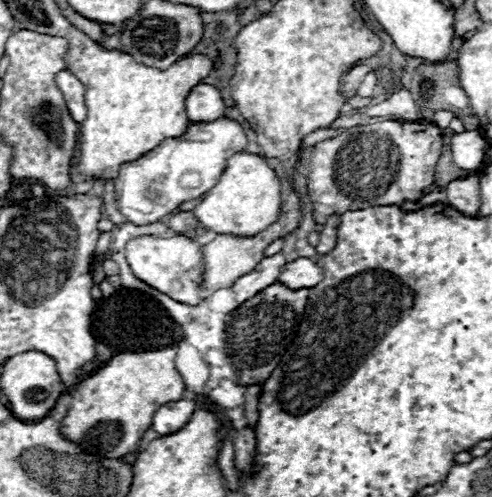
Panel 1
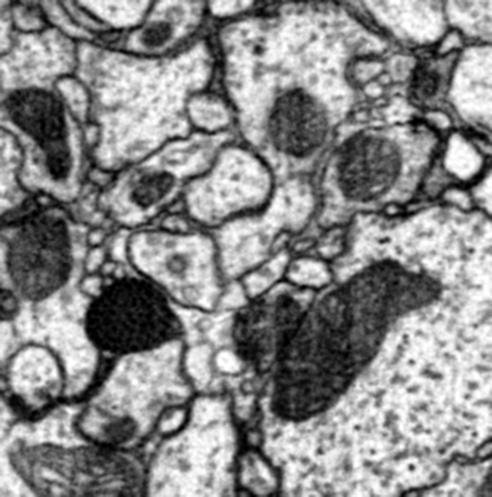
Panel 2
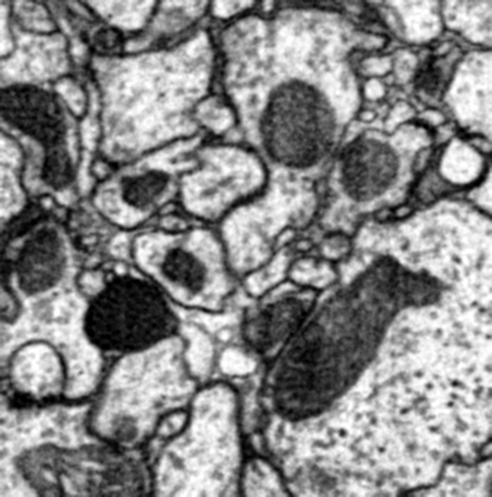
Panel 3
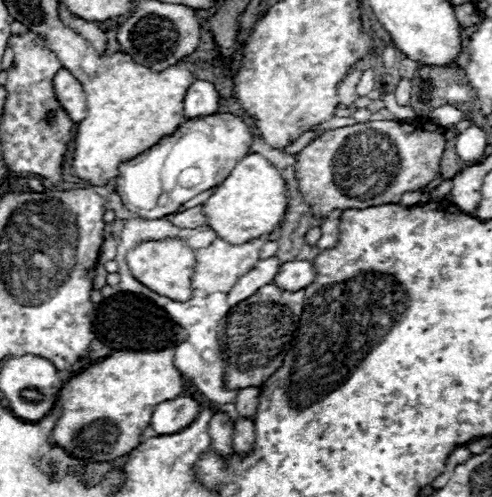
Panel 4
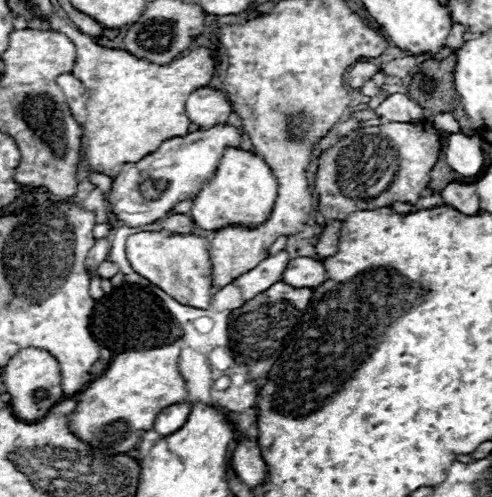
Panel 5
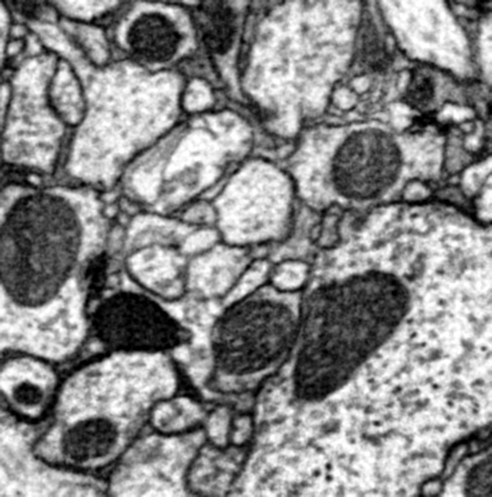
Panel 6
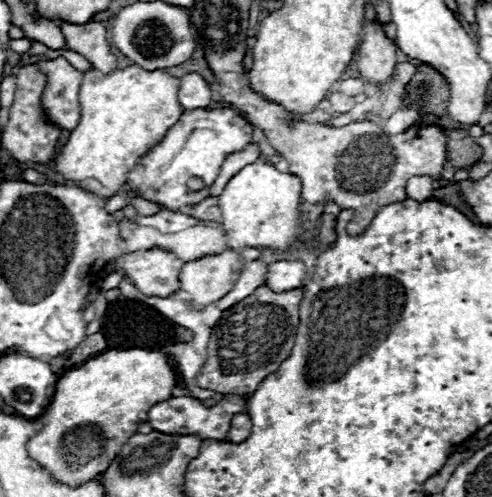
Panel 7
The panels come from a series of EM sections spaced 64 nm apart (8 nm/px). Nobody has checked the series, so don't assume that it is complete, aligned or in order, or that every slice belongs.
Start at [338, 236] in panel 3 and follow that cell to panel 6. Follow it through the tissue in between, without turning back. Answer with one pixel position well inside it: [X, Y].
[328, 237]

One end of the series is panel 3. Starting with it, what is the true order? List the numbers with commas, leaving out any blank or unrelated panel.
3, 2, 5, 1, 4, 6, 7

